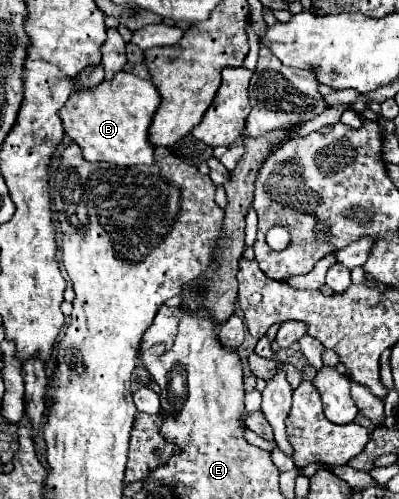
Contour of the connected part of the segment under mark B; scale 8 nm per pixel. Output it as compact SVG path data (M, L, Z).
M117 72L113 80L103 80L95 88L73 90L61 108L65 134L79 144L83 158L89 162L109 162L117 166L153 164L155 146L149 140L149 126L161 104L153 82L131 72Z

